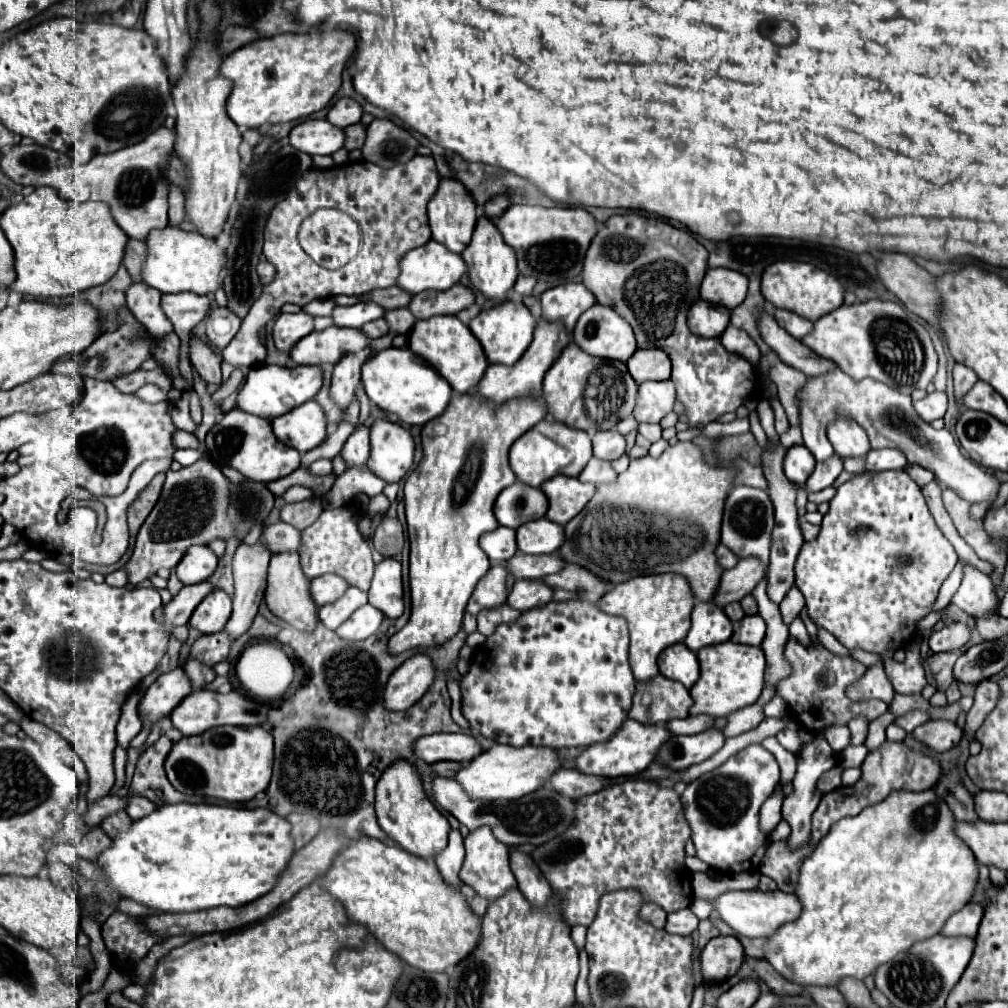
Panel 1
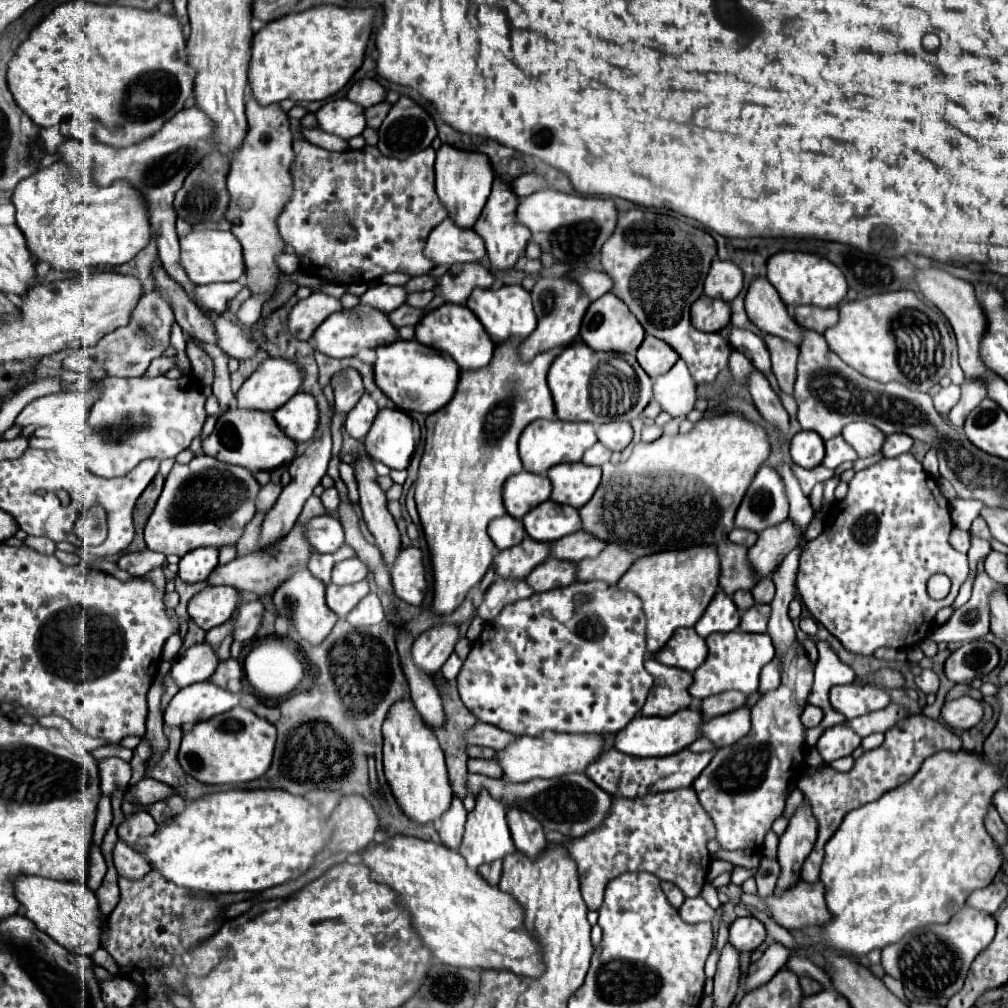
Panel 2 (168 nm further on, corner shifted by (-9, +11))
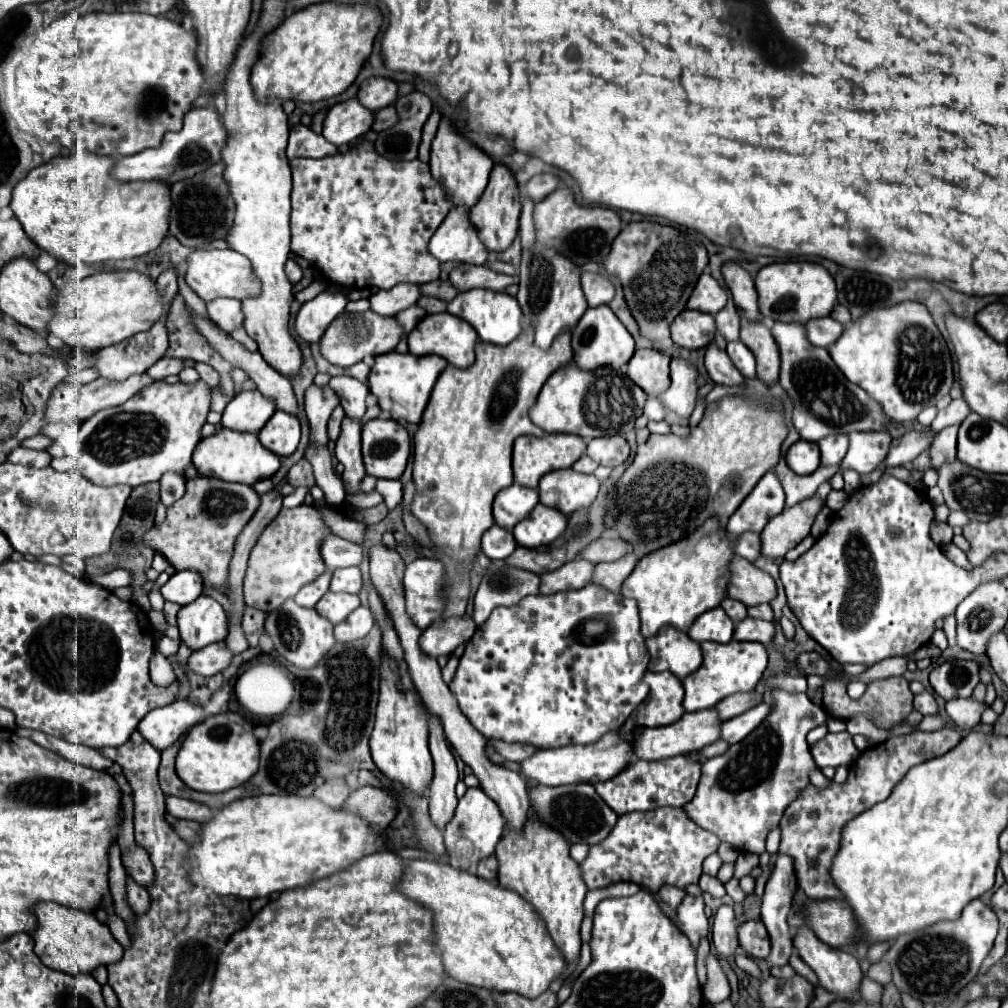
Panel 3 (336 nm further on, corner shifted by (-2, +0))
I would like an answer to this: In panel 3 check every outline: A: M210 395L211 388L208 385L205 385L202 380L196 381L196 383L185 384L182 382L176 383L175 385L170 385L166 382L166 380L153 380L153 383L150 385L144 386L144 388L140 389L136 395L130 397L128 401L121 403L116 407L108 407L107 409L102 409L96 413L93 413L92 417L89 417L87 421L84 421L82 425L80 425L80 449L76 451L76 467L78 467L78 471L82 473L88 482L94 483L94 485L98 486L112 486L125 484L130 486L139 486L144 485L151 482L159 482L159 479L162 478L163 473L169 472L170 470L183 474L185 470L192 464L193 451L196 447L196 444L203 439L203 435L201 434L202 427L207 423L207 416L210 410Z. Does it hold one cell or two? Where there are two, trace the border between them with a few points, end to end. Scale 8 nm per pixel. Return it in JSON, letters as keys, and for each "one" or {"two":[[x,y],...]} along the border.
{"A":"one"}

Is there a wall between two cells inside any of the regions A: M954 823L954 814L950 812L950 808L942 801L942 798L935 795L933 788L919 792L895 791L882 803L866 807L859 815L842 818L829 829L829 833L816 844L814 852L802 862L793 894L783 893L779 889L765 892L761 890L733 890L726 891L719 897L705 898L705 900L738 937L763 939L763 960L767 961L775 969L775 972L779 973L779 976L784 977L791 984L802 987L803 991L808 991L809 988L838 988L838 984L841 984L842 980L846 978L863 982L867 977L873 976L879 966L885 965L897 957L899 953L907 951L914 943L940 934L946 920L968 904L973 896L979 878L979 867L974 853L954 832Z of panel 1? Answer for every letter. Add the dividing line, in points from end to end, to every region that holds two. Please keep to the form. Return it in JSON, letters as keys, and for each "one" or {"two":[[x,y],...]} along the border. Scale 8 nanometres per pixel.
{"A":{"two":[[793,894],[800,905],[798,916],[791,921],[784,922],[772,934],[763,939]]}}

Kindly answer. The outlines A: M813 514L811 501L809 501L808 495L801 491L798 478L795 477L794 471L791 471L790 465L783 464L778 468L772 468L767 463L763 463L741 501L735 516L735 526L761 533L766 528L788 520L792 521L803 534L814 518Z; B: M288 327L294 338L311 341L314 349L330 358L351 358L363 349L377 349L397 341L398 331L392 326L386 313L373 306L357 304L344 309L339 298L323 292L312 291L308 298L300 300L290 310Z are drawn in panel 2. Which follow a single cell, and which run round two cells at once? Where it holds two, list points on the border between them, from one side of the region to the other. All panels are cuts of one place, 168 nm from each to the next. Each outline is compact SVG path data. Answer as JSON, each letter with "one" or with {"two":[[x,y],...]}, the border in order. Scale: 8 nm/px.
{"A":{"two":[[776,468],[786,490],[789,509],[787,519]]},"B":{"two":[[343,309],[331,313],[314,330],[311,340]]}}

